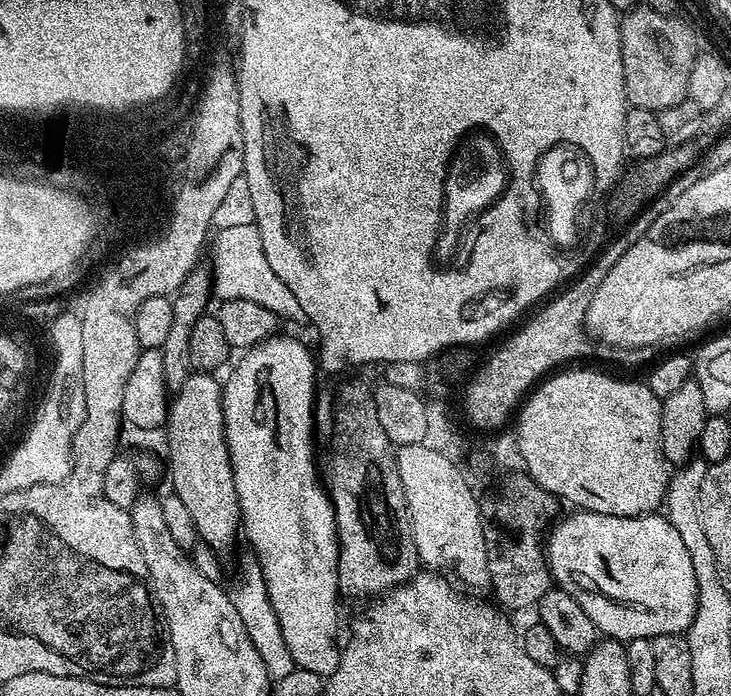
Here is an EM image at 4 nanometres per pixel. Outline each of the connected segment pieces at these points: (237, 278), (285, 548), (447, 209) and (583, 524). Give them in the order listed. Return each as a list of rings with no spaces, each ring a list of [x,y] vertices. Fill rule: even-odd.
[[[255,223],[248,226],[224,228],[218,230],[212,246],[214,252],[214,270],[212,269],[212,292],[219,301],[244,300],[256,302],[270,310],[279,319],[290,320],[298,326],[307,327],[311,320],[294,297],[290,288],[282,282],[270,267],[262,247],[261,232]]]
[[[277,334],[269,336],[261,344],[255,344],[243,353],[244,356],[236,364],[236,369],[223,381],[221,406],[224,413],[224,441],[228,446],[229,464],[232,467],[234,486],[237,490],[237,502],[240,507],[240,523],[243,535],[248,535],[252,543],[255,559],[262,570],[262,578],[266,582],[266,594],[274,606],[274,614],[278,618],[278,626],[282,630],[282,638],[286,642],[286,650],[290,650],[290,658],[297,668],[305,668],[322,678],[334,674],[340,661],[341,645],[336,645],[336,631],[340,628],[340,612],[336,609],[336,600],[340,596],[338,582],[338,554],[340,543],[336,537],[336,511],[332,505],[331,495],[320,485],[320,476],[316,473],[316,460],[312,457],[312,407],[316,404],[316,360],[312,352],[300,340],[292,336]]]
[[[468,124],[468,128],[452,140],[452,148],[448,148],[444,164],[440,164],[440,208],[436,208],[432,248],[428,248],[428,268],[432,268],[432,272],[448,276],[448,272],[468,272],[468,268],[472,268],[476,240],[484,236],[484,216],[488,216],[488,208],[496,208],[496,204],[512,192],[512,184],[516,184],[516,168],[512,168],[512,160],[508,160],[508,152],[504,152],[504,140],[500,140],[488,124]],[[476,188],[498,191],[482,207],[476,201]]]
[[[583,510],[573,513],[573,516],[565,515],[547,533],[548,571],[555,587],[570,594],[574,602],[586,610],[588,620],[594,622],[597,633],[621,642],[687,633],[698,606],[698,582],[694,565],[690,563],[690,550],[686,550],[686,542],[682,542],[672,523],[660,514],[603,516]]]

